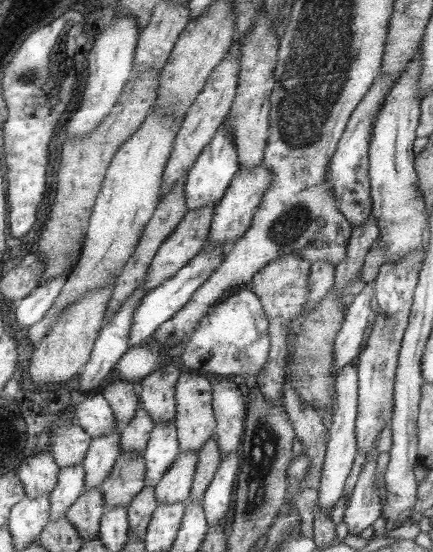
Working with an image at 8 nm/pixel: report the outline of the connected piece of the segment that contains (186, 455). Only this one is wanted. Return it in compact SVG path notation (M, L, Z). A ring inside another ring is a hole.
M181 451L178 454L175 463L162 475L161 481L154 487L158 504L187 501L197 462L197 451Z

